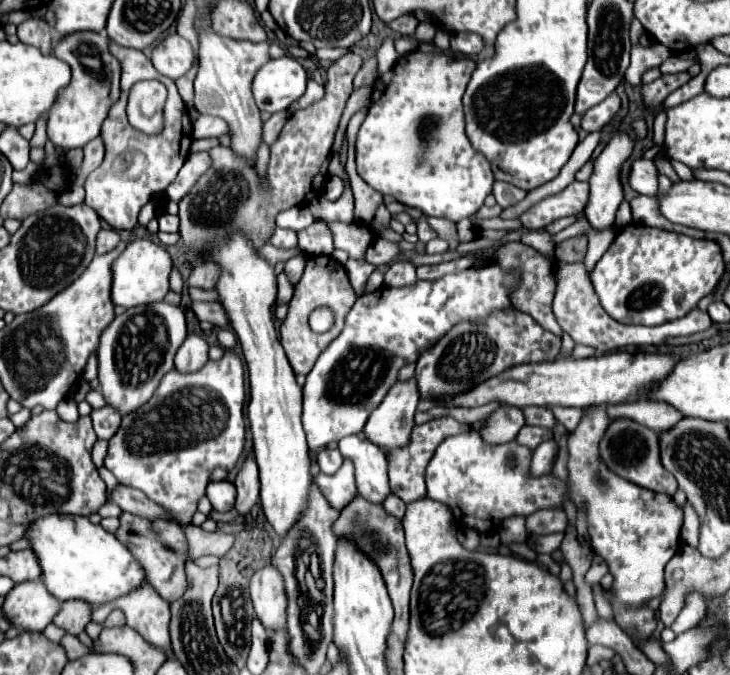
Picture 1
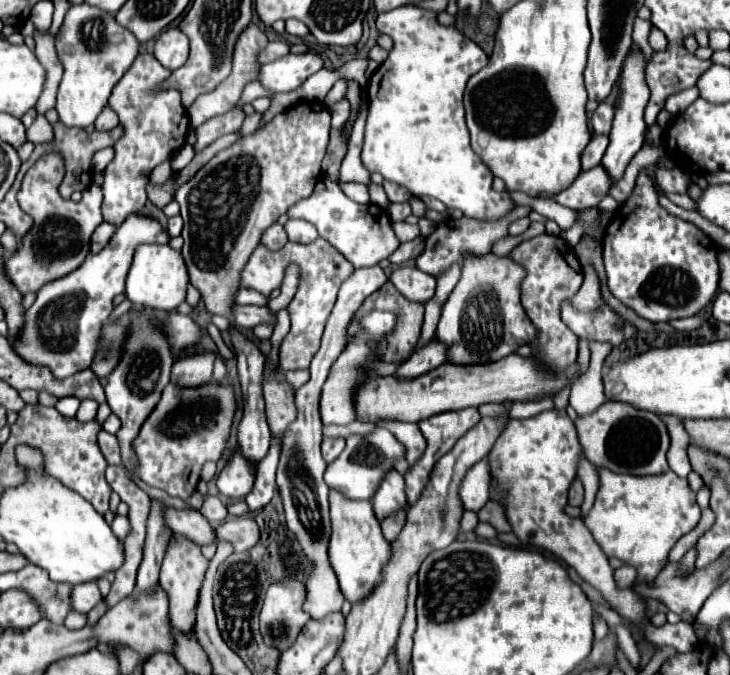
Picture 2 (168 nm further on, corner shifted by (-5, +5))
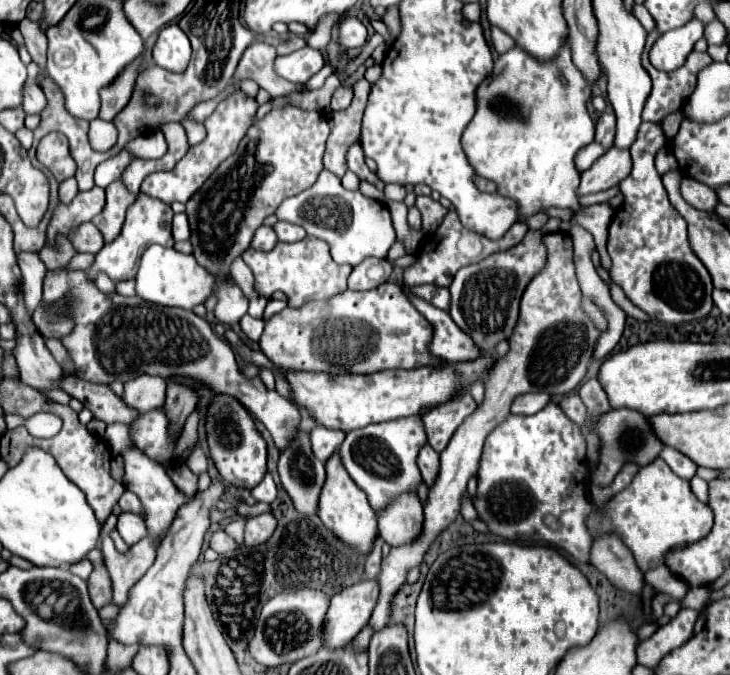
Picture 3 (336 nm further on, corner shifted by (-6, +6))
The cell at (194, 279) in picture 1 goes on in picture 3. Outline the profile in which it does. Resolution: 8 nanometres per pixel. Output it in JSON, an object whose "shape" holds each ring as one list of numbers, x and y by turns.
{"shape":[[305,236,303,240,293,242,293,244,279,242,271,252,261,252,261,250,249,248,243,252,243,260,255,274,257,290,267,298,271,298,273,292,285,292,291,308,301,308,301,306,305,306,309,302,317,302,317,300,329,300,335,294,345,292,347,276,353,270,349,264,333,262,333,258,329,254,329,244,325,244,325,240,319,240,313,236]]}

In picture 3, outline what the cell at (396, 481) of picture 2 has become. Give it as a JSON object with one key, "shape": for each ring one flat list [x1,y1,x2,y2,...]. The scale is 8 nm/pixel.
{"shape":[[403,492,393,498,379,516,379,536,389,546,409,544,421,534,423,506,415,492]]}

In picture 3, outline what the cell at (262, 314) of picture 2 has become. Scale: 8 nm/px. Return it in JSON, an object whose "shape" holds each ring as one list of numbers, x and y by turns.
{"shape":[[385,282,367,292,345,290,327,302,311,302,297,310,285,308,265,320,259,344,263,354,281,368,329,374,371,374,391,368,411,370,443,364,427,350,431,336,431,324,413,308,403,288]]}

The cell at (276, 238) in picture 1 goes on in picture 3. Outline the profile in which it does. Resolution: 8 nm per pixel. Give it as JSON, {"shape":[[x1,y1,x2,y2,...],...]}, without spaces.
{"shape":[[261,226,261,228,257,228,251,246,257,248,257,250,273,250,277,242,279,240,277,240,277,234,273,234,273,228,271,226]]}

